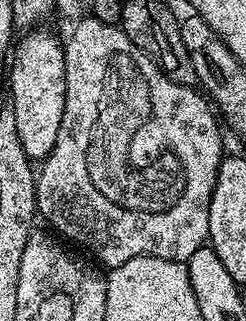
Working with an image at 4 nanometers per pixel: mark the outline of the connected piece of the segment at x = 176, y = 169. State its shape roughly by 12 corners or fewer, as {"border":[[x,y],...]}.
{"border":[[119,25],[64,42],[36,208],[104,268],[208,237],[217,115]]}

